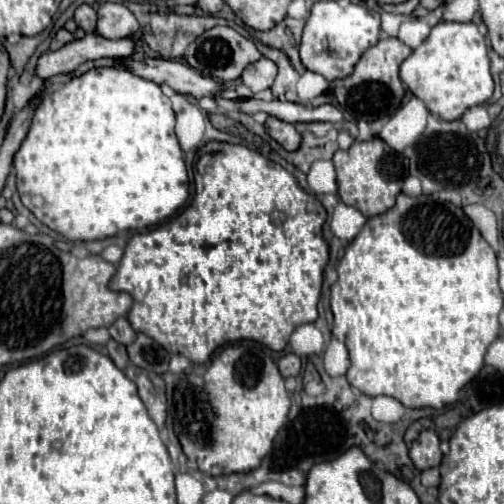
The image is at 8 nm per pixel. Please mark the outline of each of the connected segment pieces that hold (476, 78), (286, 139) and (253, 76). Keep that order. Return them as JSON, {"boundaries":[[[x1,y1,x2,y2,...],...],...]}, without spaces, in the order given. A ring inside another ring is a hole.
{"boundaries":[[[440,21,432,27,428,39,400,65,400,79,434,117,454,121,466,109,482,105,492,97,494,81,488,67,486,41,474,23]],[[268,117,264,127,270,131,270,137,274,141,278,141,286,151,296,151,300,147,300,143,302,143,302,135,294,129,292,123,280,121,276,117]],[[262,57,260,61,248,65,242,73,242,83,252,91,252,93,260,93,264,89,268,89,272,83,274,83,274,77,276,77,276,65,274,61]]]}

